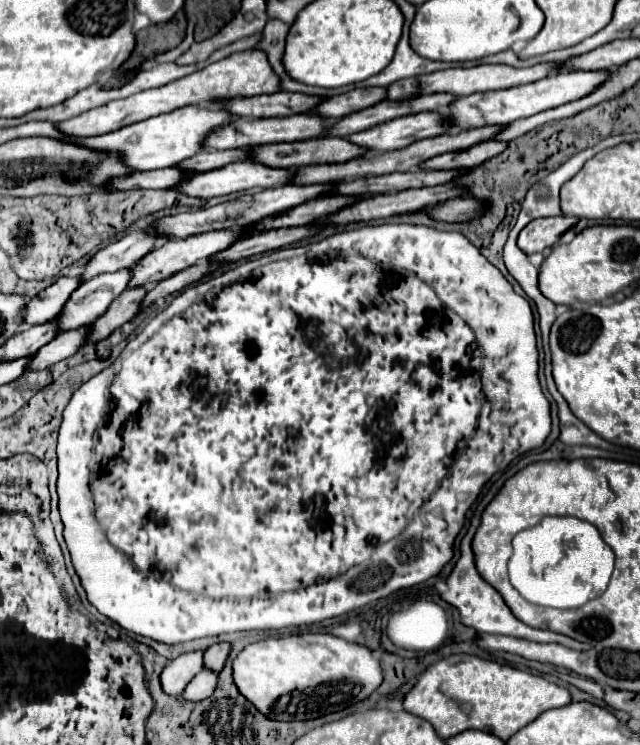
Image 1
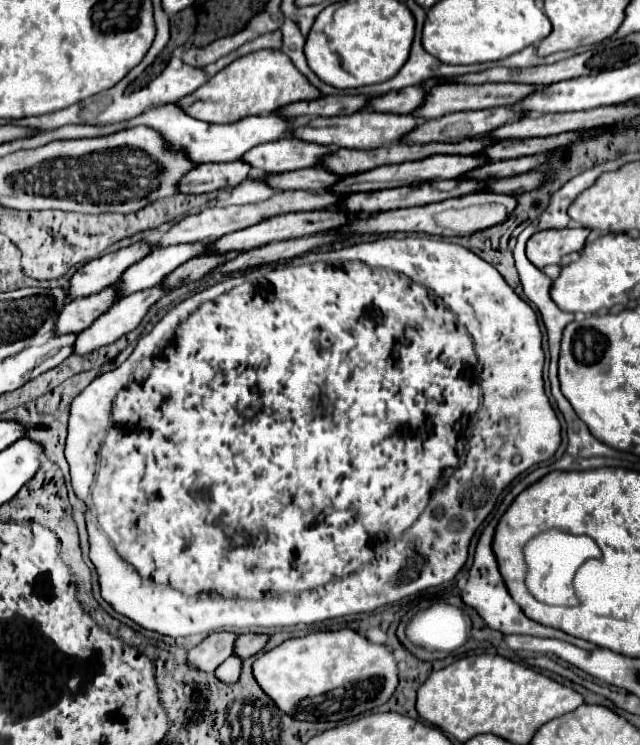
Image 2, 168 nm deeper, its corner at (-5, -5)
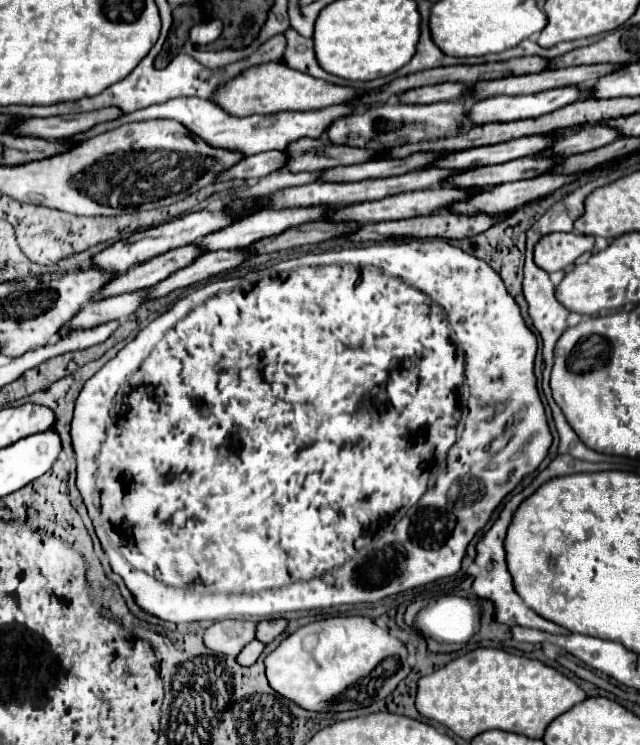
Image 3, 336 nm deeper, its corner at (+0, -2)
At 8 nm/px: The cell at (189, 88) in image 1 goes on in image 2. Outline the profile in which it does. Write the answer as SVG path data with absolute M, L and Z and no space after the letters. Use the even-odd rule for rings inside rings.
M259 50L231 62L205 86L179 100L179 106L193 118L215 124L231 124L247 116L271 114L293 102L315 98L321 98L321 92L307 82L307 78L293 66L293 62L283 52Z

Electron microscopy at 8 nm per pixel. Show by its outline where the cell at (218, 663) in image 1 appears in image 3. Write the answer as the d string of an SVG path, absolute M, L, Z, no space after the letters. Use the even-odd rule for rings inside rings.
M284 619L258 621L258 625L256 625L256 639L258 639L260 643L270 643L270 641L274 641L284 629L286 629L286 621L284 621Z

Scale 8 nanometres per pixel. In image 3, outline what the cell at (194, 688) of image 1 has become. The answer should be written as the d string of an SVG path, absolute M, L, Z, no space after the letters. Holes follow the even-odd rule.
M258 641L248 643L248 645L238 653L238 657L236 657L238 665L242 665L242 667L252 665L252 663L258 659L258 655L262 653L262 649L264 649L264 643L258 643Z

